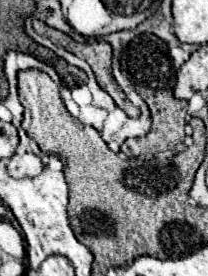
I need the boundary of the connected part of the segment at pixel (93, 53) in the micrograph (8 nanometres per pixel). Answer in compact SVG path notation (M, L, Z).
M34 20L34 30L40 34L40 36L46 36L50 38L54 44L60 44L64 46L68 52L80 56L84 56L84 60L90 64L90 68L94 70L96 74L96 80L100 84L102 90L110 92L110 96L114 98L114 102L118 104L118 108L122 108L130 118L138 118L140 116L140 110L132 106L132 102L124 96L124 92L120 90L120 86L116 84L116 80L112 78L112 70L110 70L110 64L112 64L112 48L108 42L96 42L96 44L88 44L88 42L76 42L72 40L68 34L64 32L58 32L56 28L50 28L46 26L44 22L40 20Z

